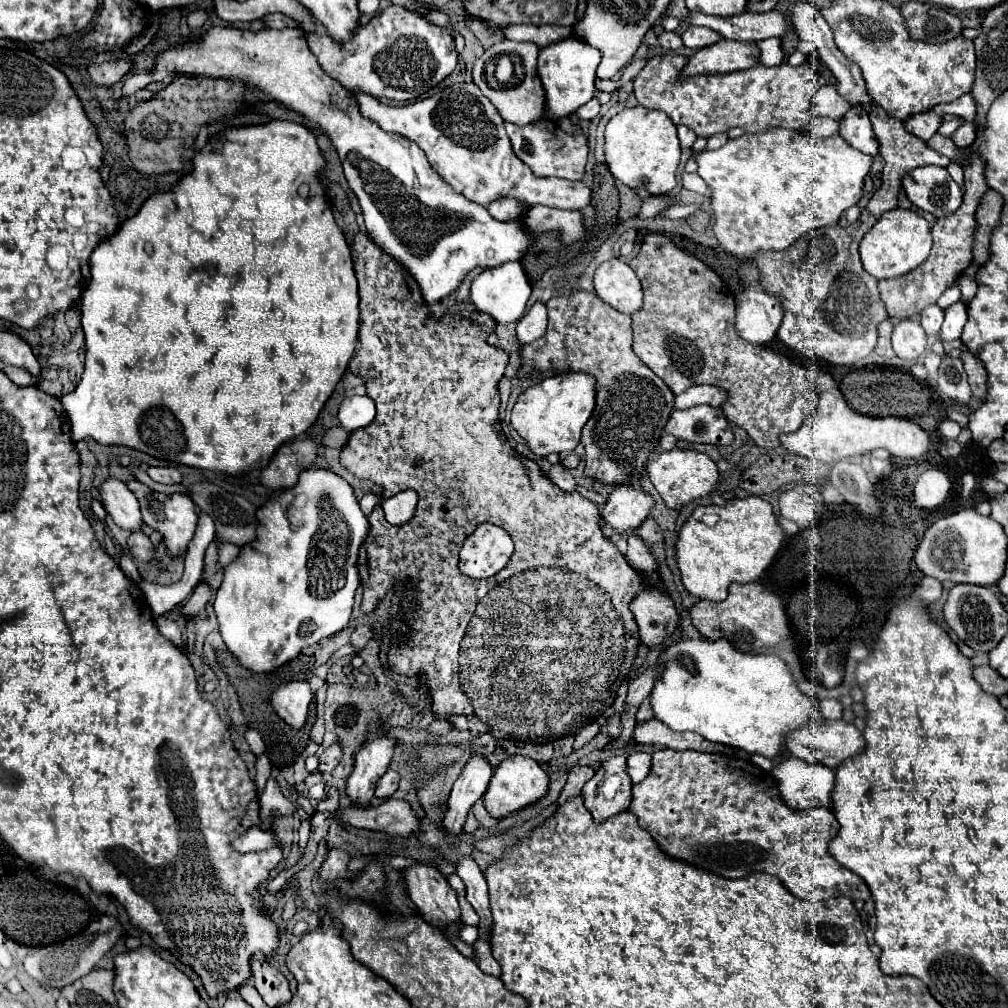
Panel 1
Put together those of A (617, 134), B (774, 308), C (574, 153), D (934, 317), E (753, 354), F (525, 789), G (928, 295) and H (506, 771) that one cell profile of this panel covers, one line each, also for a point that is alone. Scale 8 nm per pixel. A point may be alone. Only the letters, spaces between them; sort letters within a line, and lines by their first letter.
A
B
C
D
E
F H
G

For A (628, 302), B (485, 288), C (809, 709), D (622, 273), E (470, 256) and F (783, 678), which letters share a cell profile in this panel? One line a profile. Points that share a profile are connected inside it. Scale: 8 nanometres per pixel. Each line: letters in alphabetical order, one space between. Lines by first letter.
A D
B
C F
E

